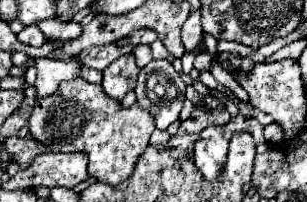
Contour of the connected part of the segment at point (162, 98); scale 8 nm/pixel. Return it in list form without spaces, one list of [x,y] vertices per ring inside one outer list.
[[[152,60],[144,66],[138,74],[134,92],[138,104],[154,116],[160,130],[166,130],[174,120],[178,120],[186,100],[186,84],[168,60]]]

